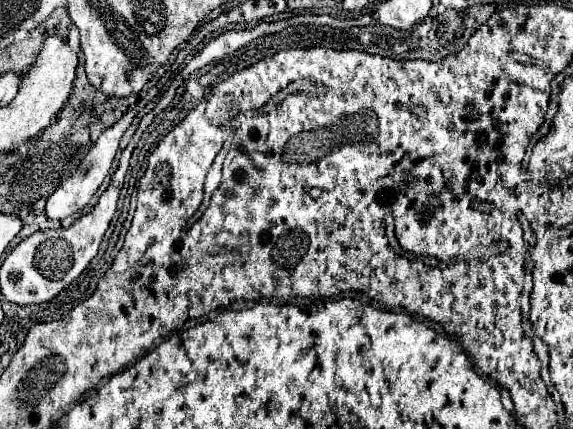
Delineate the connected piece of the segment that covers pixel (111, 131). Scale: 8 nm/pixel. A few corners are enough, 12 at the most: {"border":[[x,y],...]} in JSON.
{"border":[[125,113],[49,195],[47,217],[65,219],[89,203],[131,125]]}

